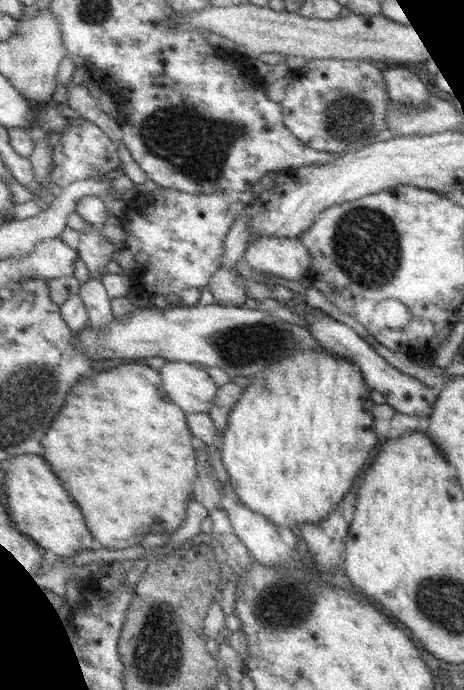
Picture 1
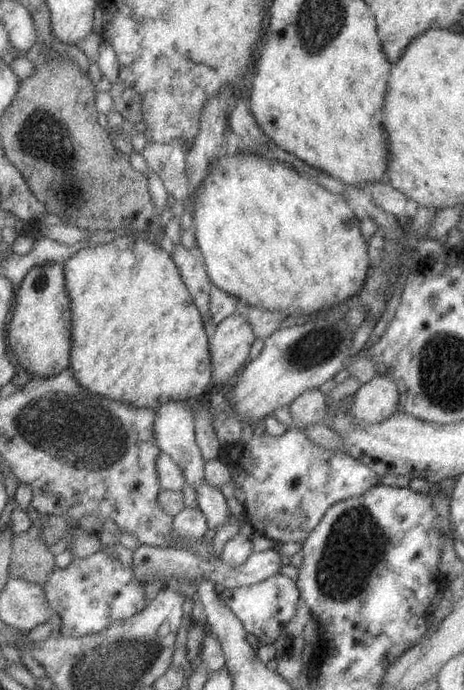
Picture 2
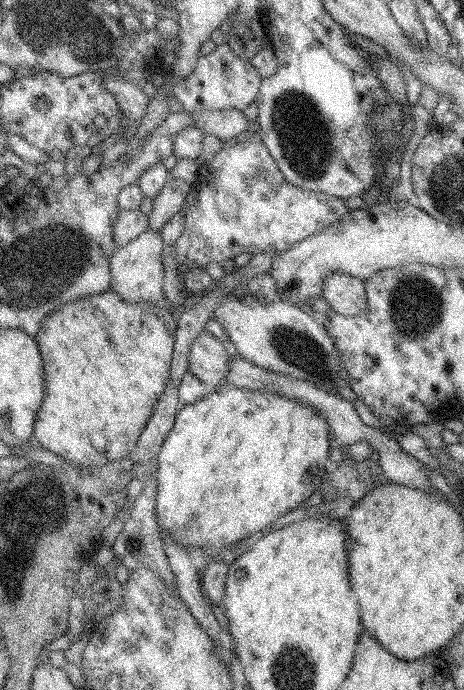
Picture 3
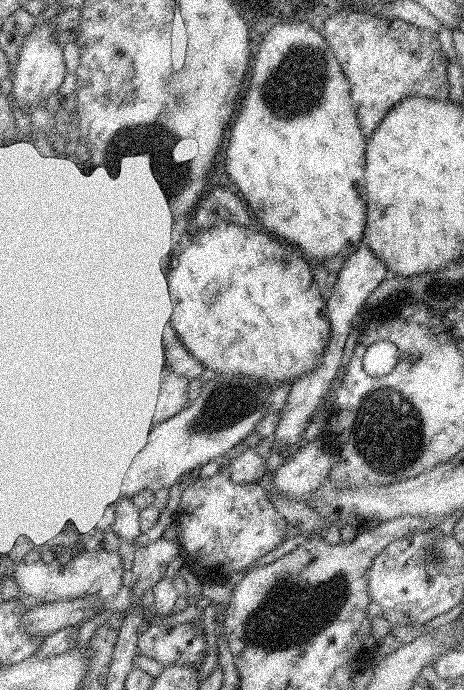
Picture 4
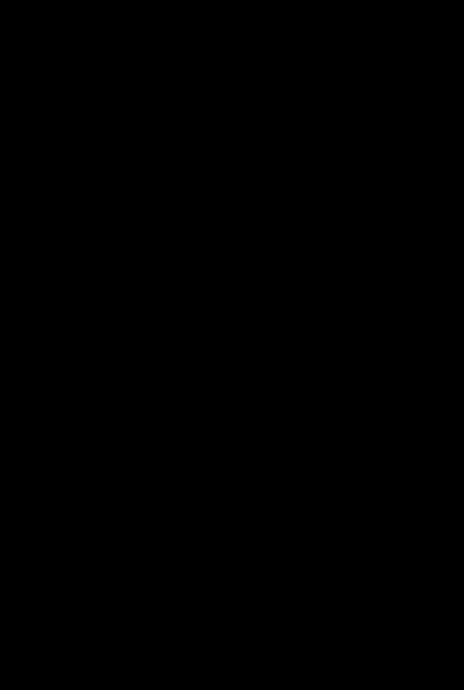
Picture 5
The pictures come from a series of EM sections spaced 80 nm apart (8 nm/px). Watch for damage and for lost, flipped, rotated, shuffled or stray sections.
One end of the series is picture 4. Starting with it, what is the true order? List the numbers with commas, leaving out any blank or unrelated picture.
4, 1, 2, 3

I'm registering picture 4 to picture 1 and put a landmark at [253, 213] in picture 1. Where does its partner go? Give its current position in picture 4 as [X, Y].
[305, 514]

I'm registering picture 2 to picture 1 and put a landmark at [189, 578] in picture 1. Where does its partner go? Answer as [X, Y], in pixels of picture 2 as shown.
[118, 192]

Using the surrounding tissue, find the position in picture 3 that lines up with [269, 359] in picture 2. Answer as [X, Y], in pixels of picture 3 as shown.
[233, 331]

